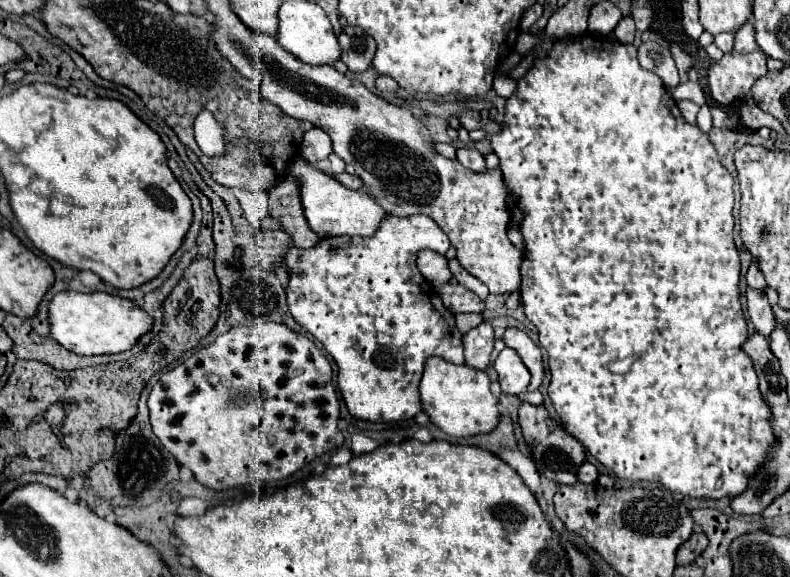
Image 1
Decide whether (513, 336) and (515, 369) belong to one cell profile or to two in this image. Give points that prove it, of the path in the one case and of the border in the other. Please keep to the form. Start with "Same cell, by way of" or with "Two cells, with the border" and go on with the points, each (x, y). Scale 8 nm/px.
Two cells, with the border (507, 347), (515, 350), (515, 352), (517, 352), (517, 354), (521, 357), (523, 364), (525, 364), (525, 366), (529, 369), (531, 379), (527, 391)

